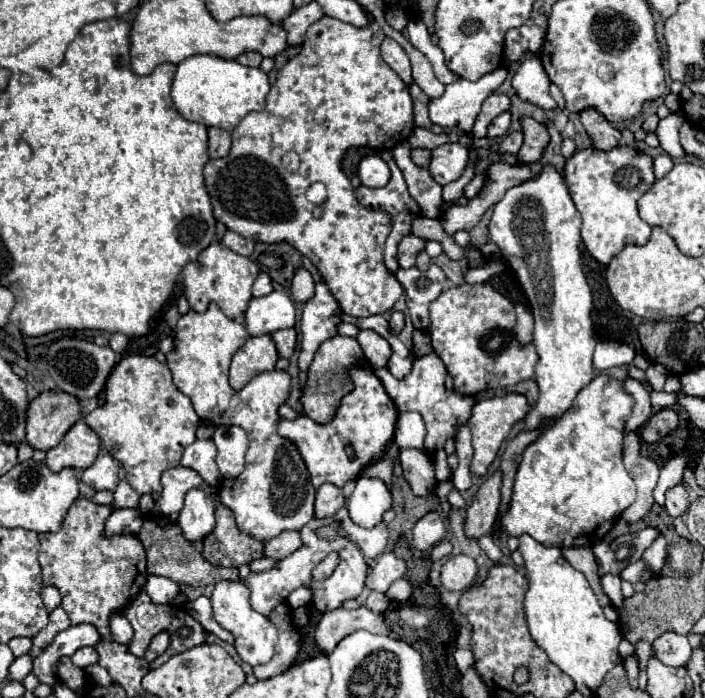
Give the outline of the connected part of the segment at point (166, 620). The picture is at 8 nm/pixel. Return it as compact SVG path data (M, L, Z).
M139 592L137 598L125 608L123 614L125 614L125 618L129 620L129 624L131 624L133 630L135 630L135 636L133 636L131 644L129 644L129 650L131 650L135 656L143 656L143 654L145 654L145 650L147 650L147 646L149 646L149 642L151 642L151 638L153 638L155 634L159 634L159 632L169 632L169 636L171 636L169 648L167 648L161 656L157 656L157 658L151 662L149 668L157 668L157 666L165 664L165 662L171 658L171 652L173 652L173 654L179 654L179 652L185 652L185 650L189 650L189 648L199 646L199 644L205 642L205 630L203 630L201 624L197 624L197 620L193 620L183 608L173 608L173 606L169 606L169 604L153 604L151 598L149 598L145 592Z

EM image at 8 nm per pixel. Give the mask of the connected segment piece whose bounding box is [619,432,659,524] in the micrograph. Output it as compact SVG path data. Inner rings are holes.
M635 432L625 436L623 462L625 462L629 476L633 478L633 482L637 486L637 498L625 512L621 512L619 518L633 524L633 522L639 522L641 518L645 518L655 502L653 488L655 488L657 478L659 478L659 468L653 460L639 456L639 438Z

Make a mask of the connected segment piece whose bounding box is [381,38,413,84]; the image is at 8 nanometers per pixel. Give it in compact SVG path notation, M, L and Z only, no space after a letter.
M385 38L383 40L383 44L381 44L381 56L389 64L389 68L395 70L401 76L401 80L405 84L411 84L413 78L411 78L409 56L407 56L407 52L395 40L391 40L391 38Z

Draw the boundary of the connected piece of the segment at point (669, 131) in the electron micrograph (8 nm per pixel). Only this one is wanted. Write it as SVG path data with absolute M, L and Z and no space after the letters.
M661 120L659 126L657 126L657 138L661 142L661 148L673 156L673 158L681 158L681 156L687 156L687 152L683 150L683 146L679 144L679 128L681 128L683 120L673 120L673 122L667 122L667 120Z

